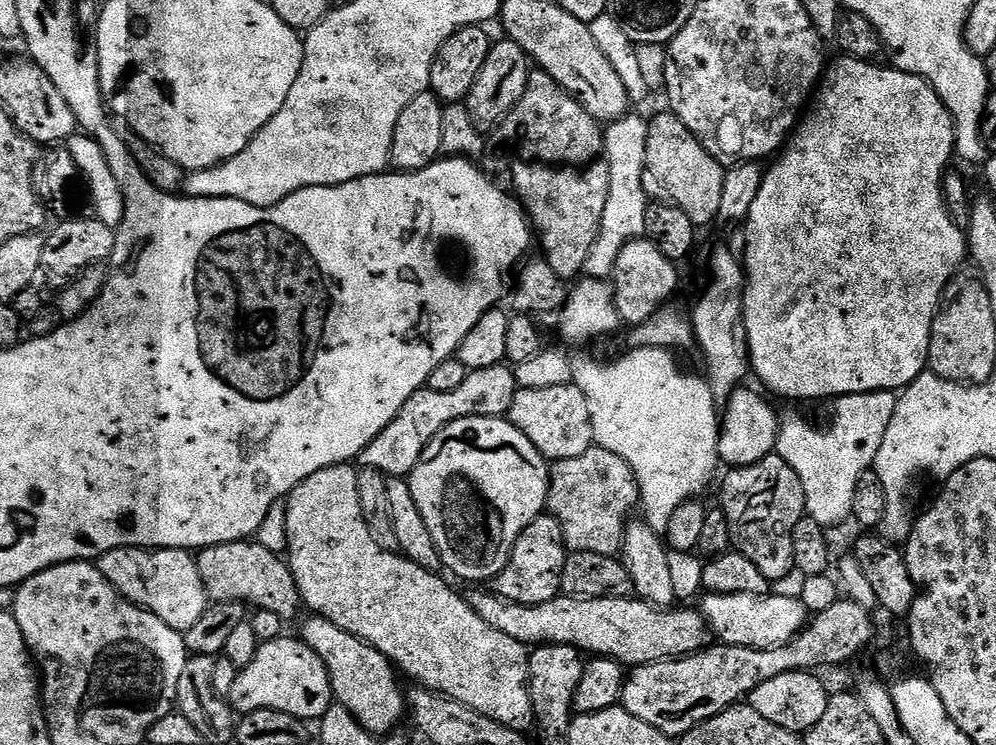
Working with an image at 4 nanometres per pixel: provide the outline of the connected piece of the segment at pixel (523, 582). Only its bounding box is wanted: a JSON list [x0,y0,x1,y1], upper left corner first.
[495,514,565,604]

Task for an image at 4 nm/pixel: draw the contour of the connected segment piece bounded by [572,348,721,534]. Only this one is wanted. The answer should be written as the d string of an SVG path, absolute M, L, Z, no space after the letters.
M634 348L624 354L621 360L613 364L573 359L572 383L578 385L582 394L586 394L595 447L610 450L610 454L618 454L628 463L630 470L634 470L640 491L642 519L655 532L663 534L670 514L674 514L682 502L697 499L701 495L699 492L711 482L716 472L720 459L721 417L718 415L714 394L710 394L707 379L687 376L676 365L677 357L671 351L663 348Z

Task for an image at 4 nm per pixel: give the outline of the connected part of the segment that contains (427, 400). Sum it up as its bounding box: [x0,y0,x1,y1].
[358,363,518,478]

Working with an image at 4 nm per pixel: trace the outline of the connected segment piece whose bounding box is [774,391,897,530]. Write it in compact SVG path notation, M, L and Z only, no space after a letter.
M863 392L839 397L835 401L836 413L832 416L828 428L815 428L808 420L800 416L788 416L779 421L779 432L775 455L780 456L798 474L798 482L802 482L804 491L804 511L814 522L818 522L825 530L833 530L839 524L849 523L854 502L854 486L858 486L858 478L866 474L875 465L878 458L878 446L882 446L882 438L890 427L890 417L894 415L897 393Z

